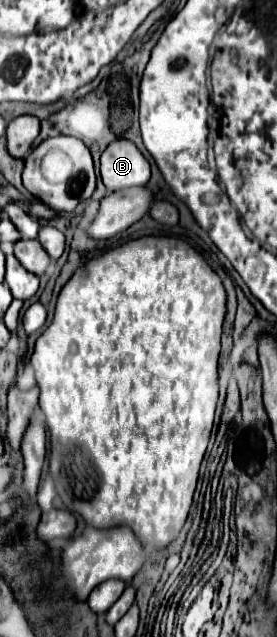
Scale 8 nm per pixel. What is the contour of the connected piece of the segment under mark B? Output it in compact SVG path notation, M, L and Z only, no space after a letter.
M115 140L101 154L101 178L109 192L145 186L149 176L149 162L129 140Z

